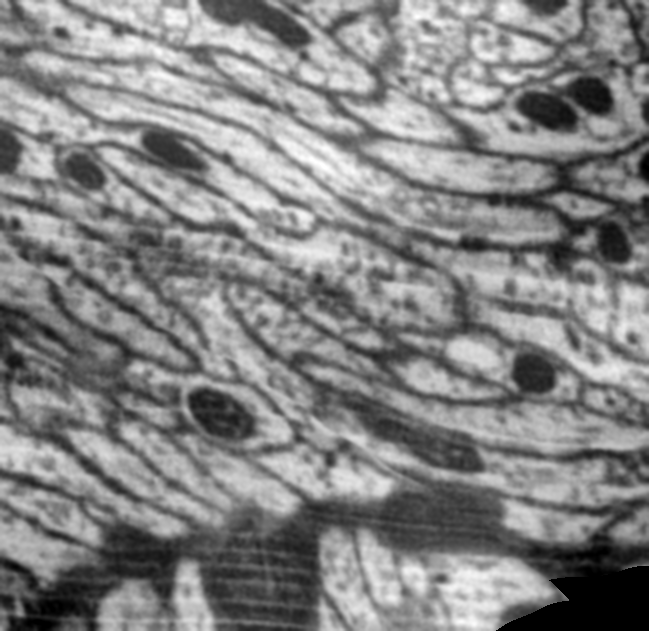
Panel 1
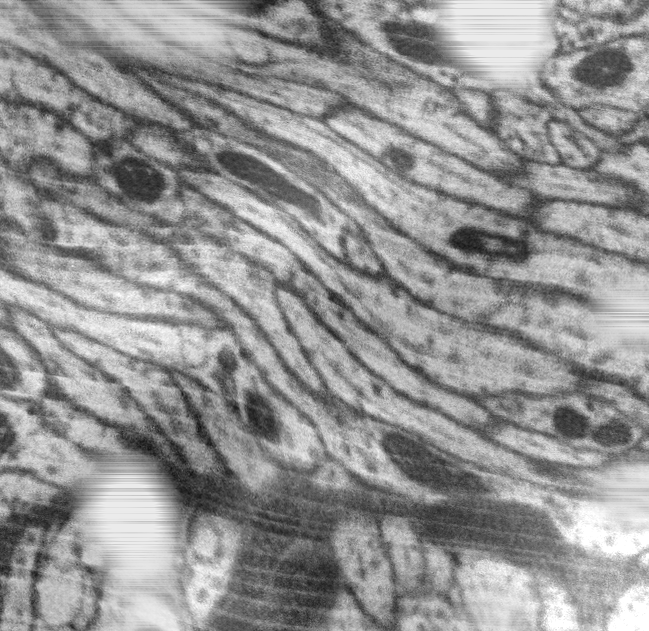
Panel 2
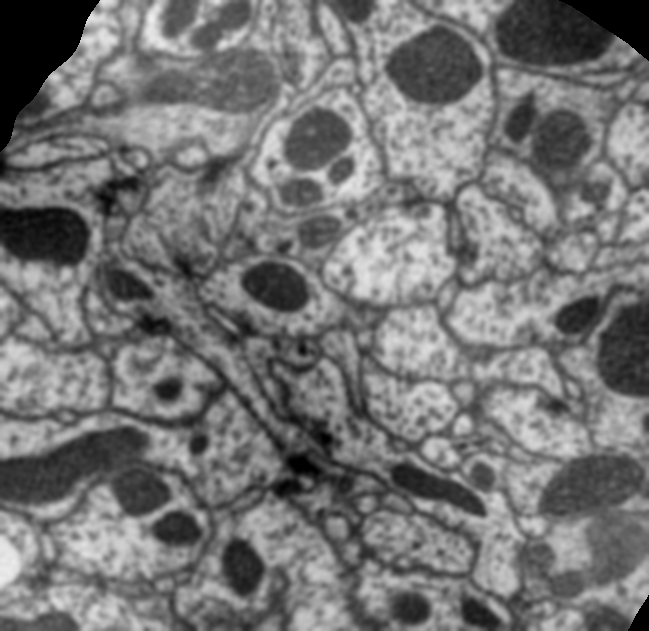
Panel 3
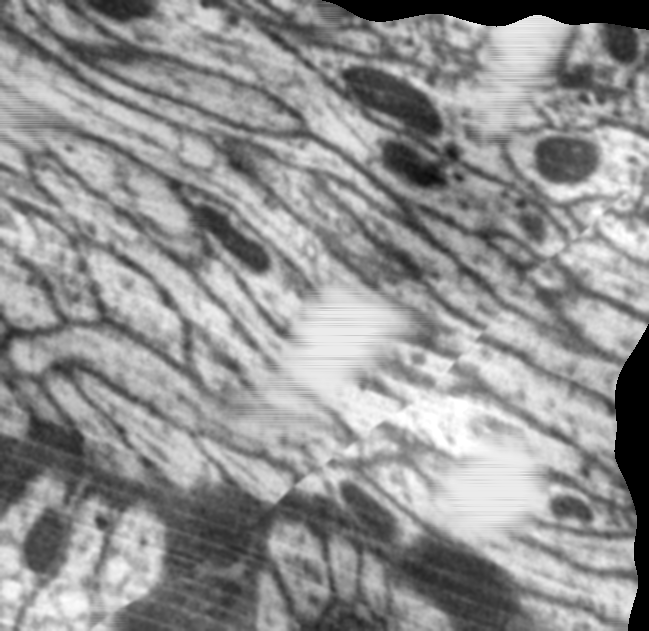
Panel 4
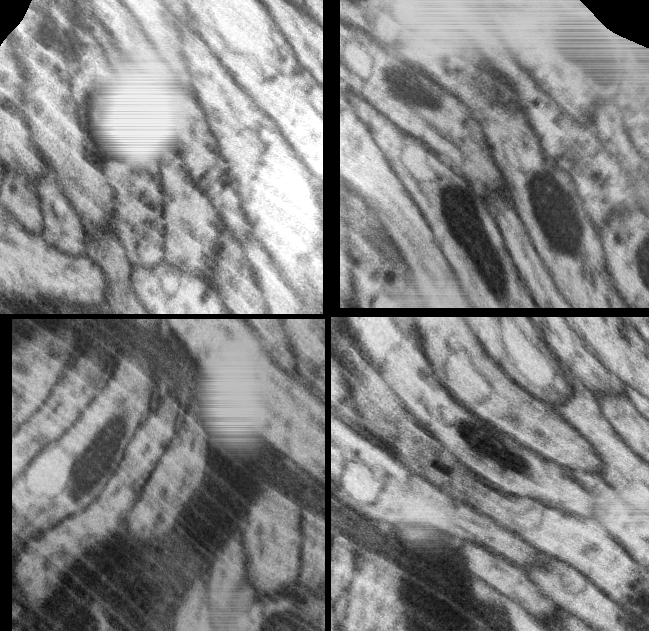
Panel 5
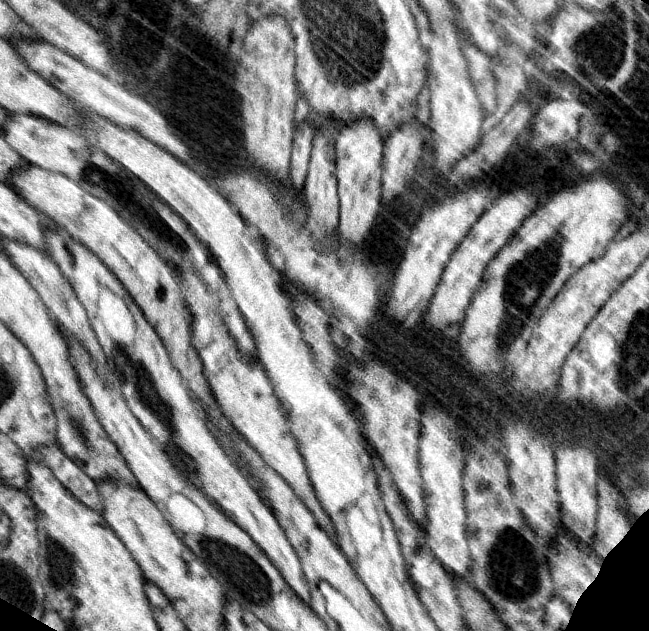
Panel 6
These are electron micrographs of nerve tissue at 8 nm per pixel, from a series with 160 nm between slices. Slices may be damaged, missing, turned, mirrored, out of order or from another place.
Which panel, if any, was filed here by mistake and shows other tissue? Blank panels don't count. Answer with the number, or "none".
3

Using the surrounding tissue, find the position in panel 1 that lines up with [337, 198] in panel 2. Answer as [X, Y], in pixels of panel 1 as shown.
[272, 168]

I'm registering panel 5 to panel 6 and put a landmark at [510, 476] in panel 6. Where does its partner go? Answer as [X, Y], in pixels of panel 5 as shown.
[110, 201]

